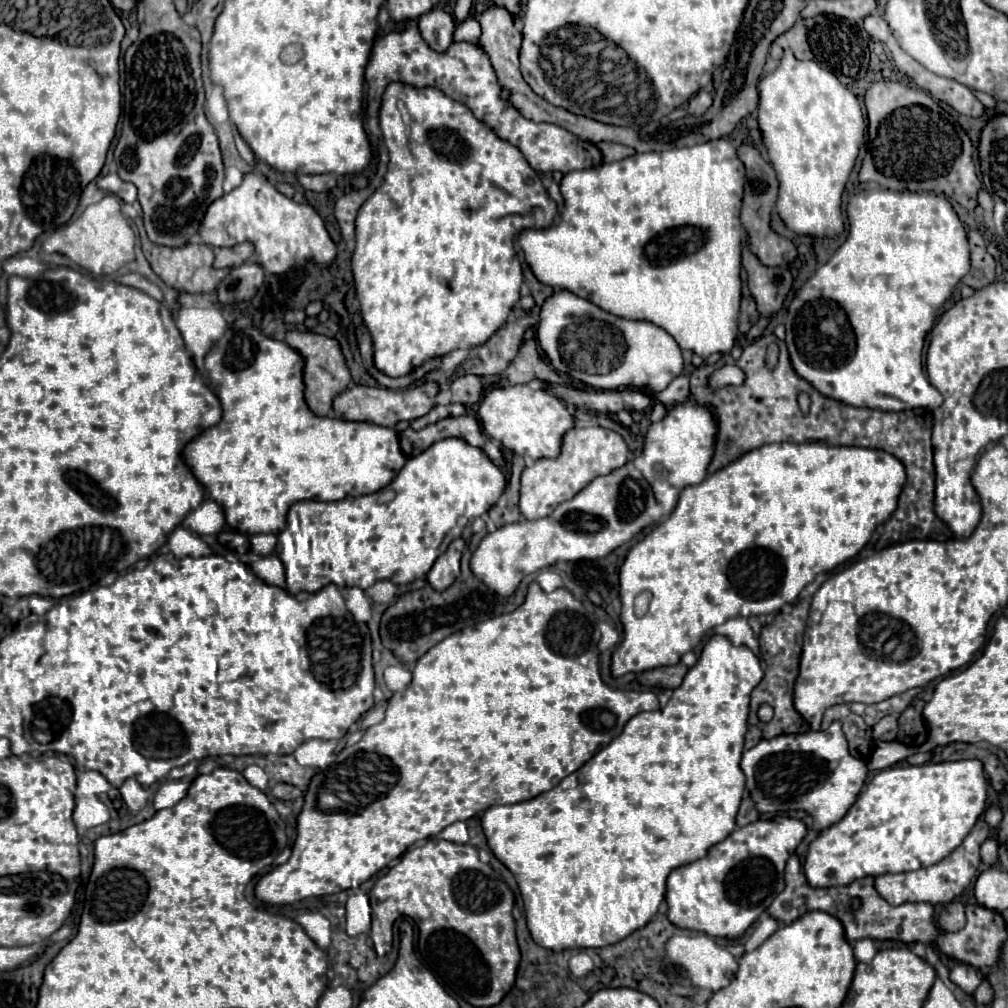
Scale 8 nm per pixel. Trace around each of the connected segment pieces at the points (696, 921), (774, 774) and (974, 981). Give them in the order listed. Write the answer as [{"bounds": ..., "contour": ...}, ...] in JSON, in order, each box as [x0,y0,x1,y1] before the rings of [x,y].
[{"bounds":[666,818,806,940],"contour":[[[794,818],[758,820],[744,828],[736,828],[724,842],[710,848],[706,858],[700,858],[692,864],[680,866],[670,872],[666,880],[668,920],[678,928],[704,932],[708,936],[720,936],[730,940],[740,938],[746,932],[746,928],[762,912],[766,912],[772,900],[784,890],[784,866],[804,836],[806,836],[806,826]]]},{"bounds":[740,720,868,832],"contour":[[[838,720],[832,722],[828,730],[816,730],[816,732],[808,730],[804,734],[780,734],[770,740],[762,738],[754,748],[742,752],[740,768],[746,776],[746,790],[750,792],[750,798],[754,800],[758,812],[772,814],[772,808],[804,810],[806,814],[814,818],[812,830],[816,832],[822,832],[844,818],[844,814],[848,812],[848,808],[854,804],[856,796],[860,794],[866,780],[866,772],[868,772],[866,764],[848,752],[848,742],[844,738],[844,732]]]},{"bounds":[950,964,982,994],"contour":[[[956,964],[950,970],[950,980],[954,984],[958,984],[968,994],[972,994],[980,986],[980,982],[982,982],[982,978],[978,976],[978,972],[972,966],[968,966],[968,964]]]}]

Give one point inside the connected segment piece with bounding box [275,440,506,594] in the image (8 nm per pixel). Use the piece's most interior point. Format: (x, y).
(355, 542)

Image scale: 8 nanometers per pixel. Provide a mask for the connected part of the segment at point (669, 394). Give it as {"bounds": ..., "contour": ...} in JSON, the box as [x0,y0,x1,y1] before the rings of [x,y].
{"bounds":[654,376,690,406],"contour":[[[678,376],[676,380],[672,380],[672,384],[668,384],[668,388],[664,392],[654,394],[654,398],[660,400],[664,406],[674,406],[680,402],[686,402],[688,396],[690,396],[690,388],[688,388],[686,376]]]}

